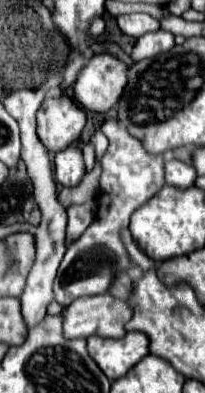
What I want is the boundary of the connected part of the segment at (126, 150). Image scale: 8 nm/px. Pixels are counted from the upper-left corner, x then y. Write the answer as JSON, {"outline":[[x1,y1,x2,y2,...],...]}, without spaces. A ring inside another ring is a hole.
{"outline":[[113,118,107,120,101,126,101,130,109,138,109,150,101,162,103,174,101,174,101,190,97,194,99,210,95,222,75,242,67,246,67,252,61,260,61,268,57,270,53,296,61,306,71,304,79,296,105,294,113,280,113,272,129,268,131,260,119,238,119,230,123,226,129,226,131,214,139,206,143,206,149,198,153,198,155,192,161,190,161,186,165,186,161,156,147,154,141,142,129,136,125,128,121,128],[115,260,123,260,123,264,115,264]]}

